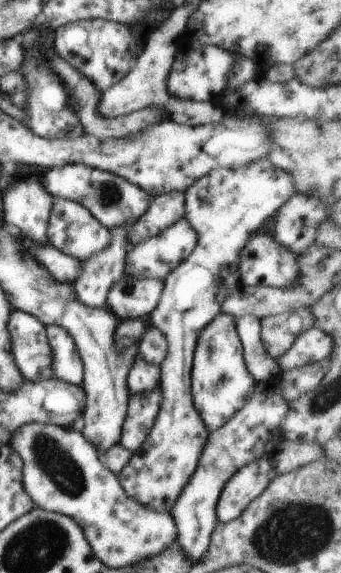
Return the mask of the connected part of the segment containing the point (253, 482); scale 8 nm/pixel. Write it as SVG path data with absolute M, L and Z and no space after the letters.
M261 457L241 467L220 494L216 506L219 521L228 523L236 519L277 475L271 457Z

